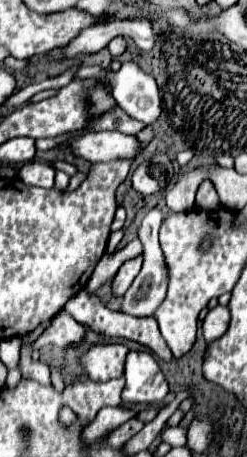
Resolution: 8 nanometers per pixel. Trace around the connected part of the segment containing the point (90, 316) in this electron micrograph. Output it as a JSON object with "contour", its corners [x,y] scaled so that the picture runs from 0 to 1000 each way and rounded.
{"contour":[[[328,637],[328,641],[312,641],[304,650],[287,650],[287,659],[271,659],[271,667],[263,667],[263,681],[279,681],[328,711],[385,720],[385,724],[401,724],[409,733],[498,737],[498,742],[555,746],[555,751],[571,751],[571,755],[595,755],[644,786],[660,786],[660,790],[700,790],[700,772],[692,772],[692,764],[676,759],[668,742],[652,737],[628,694],[514,694],[514,685],[449,681],[449,676],[433,676],[425,667],[409,667],[405,654],[368,650],[352,637]]]}

